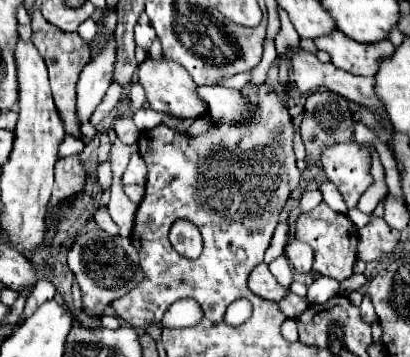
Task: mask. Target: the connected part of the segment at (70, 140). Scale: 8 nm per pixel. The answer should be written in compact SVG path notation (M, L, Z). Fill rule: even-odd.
M67 134L61 145L59 145L58 159L80 153L84 150L85 146L86 144L83 140Z

